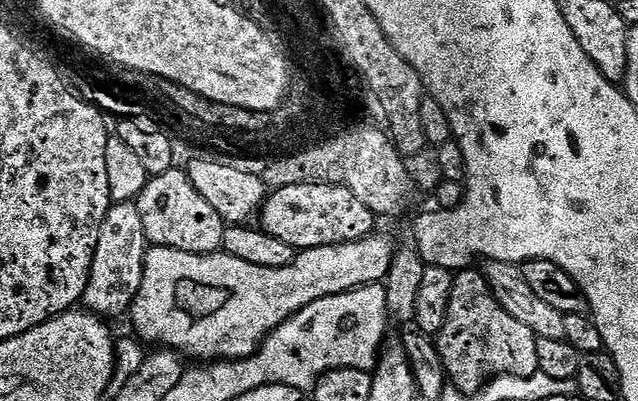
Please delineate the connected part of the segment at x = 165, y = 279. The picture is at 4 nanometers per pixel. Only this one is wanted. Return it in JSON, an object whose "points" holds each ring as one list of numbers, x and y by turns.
{"points":[[374,232,366,238,349,243,301,250,282,264,262,267,224,252,194,254,181,252,177,248,151,246,143,261,143,279,135,300,131,303,129,319,135,325,134,333,144,343,152,342,152,347,155,348,176,351,187,358,199,358,195,360,247,358,262,346,282,322,301,312,301,308,325,296,337,296,346,290,355,290,358,286,382,283,387,277,396,251,397,246,385,235]]}

